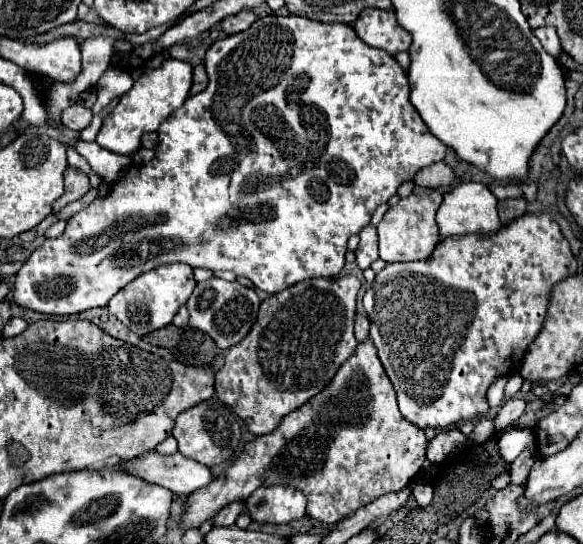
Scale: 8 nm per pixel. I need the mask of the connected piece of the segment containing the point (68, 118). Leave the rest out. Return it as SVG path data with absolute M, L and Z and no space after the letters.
M74 104L65 109L61 115L61 122L69 130L81 132L85 126L89 126L92 120L92 111L81 104Z

